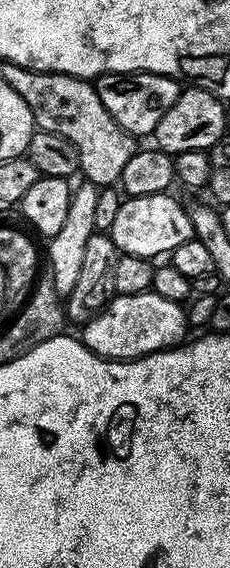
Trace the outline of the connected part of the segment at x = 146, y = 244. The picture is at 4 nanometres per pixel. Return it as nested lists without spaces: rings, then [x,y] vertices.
[[[168,192],[155,195],[139,195],[125,197],[119,207],[119,215],[115,215],[115,223],[109,228],[108,235],[113,238],[115,247],[131,257],[148,257],[161,259],[164,255],[172,255],[179,243],[194,240],[189,209],[181,206]]]

